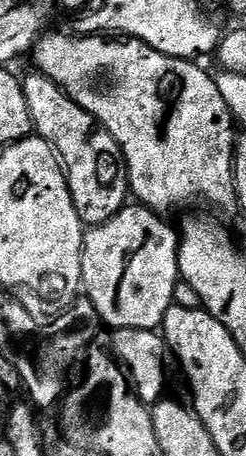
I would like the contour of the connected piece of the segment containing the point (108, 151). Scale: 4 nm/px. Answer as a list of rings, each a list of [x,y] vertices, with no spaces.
[[[31,72],[28,78],[22,79],[22,83],[25,104],[29,104],[29,116],[34,133],[55,147],[55,153],[58,154],[67,175],[67,187],[73,196],[73,208],[77,208],[77,216],[87,228],[108,222],[113,216],[117,216],[129,202],[127,166],[123,162],[122,148],[116,144],[111,133],[92,114],[81,109],[56,82],[49,80],[44,74]]]

